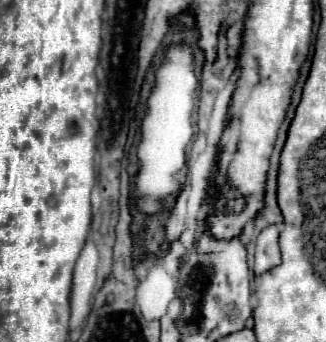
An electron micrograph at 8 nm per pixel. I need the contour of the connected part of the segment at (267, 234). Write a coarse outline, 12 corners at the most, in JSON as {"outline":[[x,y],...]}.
{"outline":[[279,227],[261,231],[255,245],[255,275],[281,263]]}

